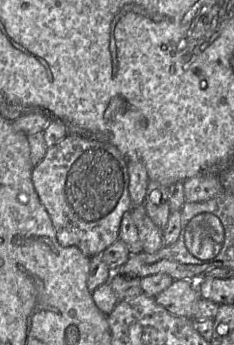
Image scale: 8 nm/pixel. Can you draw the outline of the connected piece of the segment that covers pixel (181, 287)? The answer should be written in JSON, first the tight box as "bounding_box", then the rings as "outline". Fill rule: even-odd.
{"bounding_box":[155,279,200,319],"outline":[[[182,279],[174,280],[168,288],[155,296],[155,301],[173,315],[193,319],[194,304],[200,298],[200,293],[191,287],[191,283]]]}

